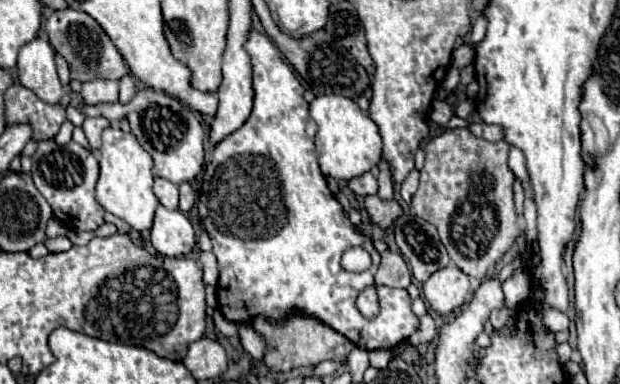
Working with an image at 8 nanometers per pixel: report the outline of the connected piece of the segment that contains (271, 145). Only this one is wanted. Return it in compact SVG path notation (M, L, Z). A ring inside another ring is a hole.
M253 30L245 50L253 60L253 112L239 130L215 144L209 162L209 174L203 174L199 198L199 216L213 240L213 254L219 262L219 312L229 322L237 324L247 324L255 316L263 316L273 324L281 324L285 318L297 312L317 318L363 350L391 350L399 346L419 328L419 318L411 312L411 298L407 290L387 286L381 286L381 314L375 320L363 318L355 308L355 298L359 292L373 284L381 254L375 250L371 236L363 234L351 224L347 212L337 202L319 170L313 142L317 124L309 116L309 104L303 98L305 88L295 78L293 70L283 60L279 48L269 36ZM351 246L365 246L369 250L373 256L373 266L369 270L353 274L341 268L341 254Z

